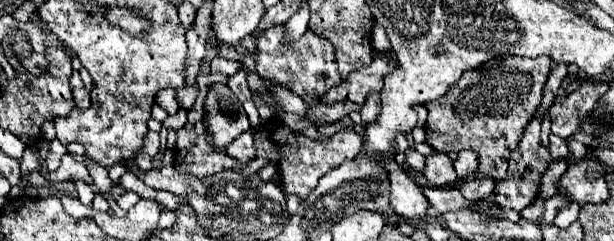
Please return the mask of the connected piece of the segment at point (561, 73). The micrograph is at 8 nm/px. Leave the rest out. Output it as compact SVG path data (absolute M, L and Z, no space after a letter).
M563 63L556 64L554 69L551 70L550 76L544 86L540 106L538 106L538 110L536 110L536 114L538 114L540 118L546 114L549 107L553 103L556 93L567 74L567 66Z

